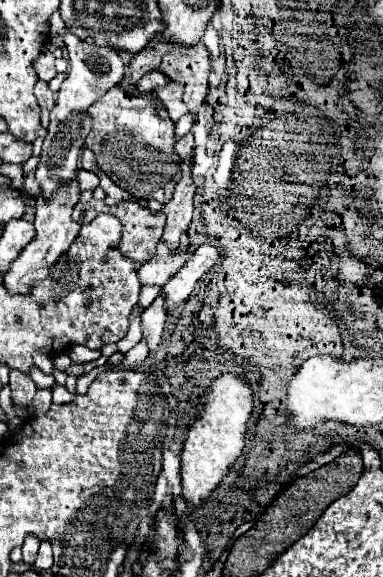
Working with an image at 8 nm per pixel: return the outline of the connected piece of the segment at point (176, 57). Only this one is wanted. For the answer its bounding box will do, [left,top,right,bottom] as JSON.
[131,42,211,114]

